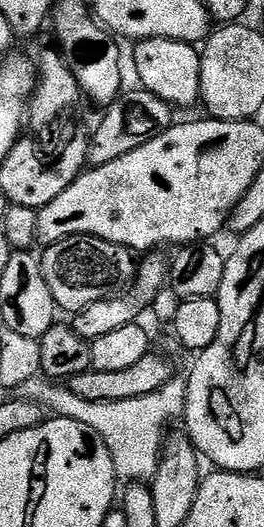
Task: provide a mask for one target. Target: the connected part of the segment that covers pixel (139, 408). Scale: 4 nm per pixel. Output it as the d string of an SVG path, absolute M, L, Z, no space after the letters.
M39 375L24 383L21 396L28 401L35 401L46 408L53 416L76 419L76 423L84 423L104 439L108 451L112 455L112 467L115 478L122 483L149 483L154 480L158 464L162 461L162 446L171 428L170 421L183 416L186 412L186 383L182 375L174 376L160 391L152 391L152 395L140 395L140 399L124 399L116 403L88 403L88 399L80 399L70 388L60 386L53 380Z

